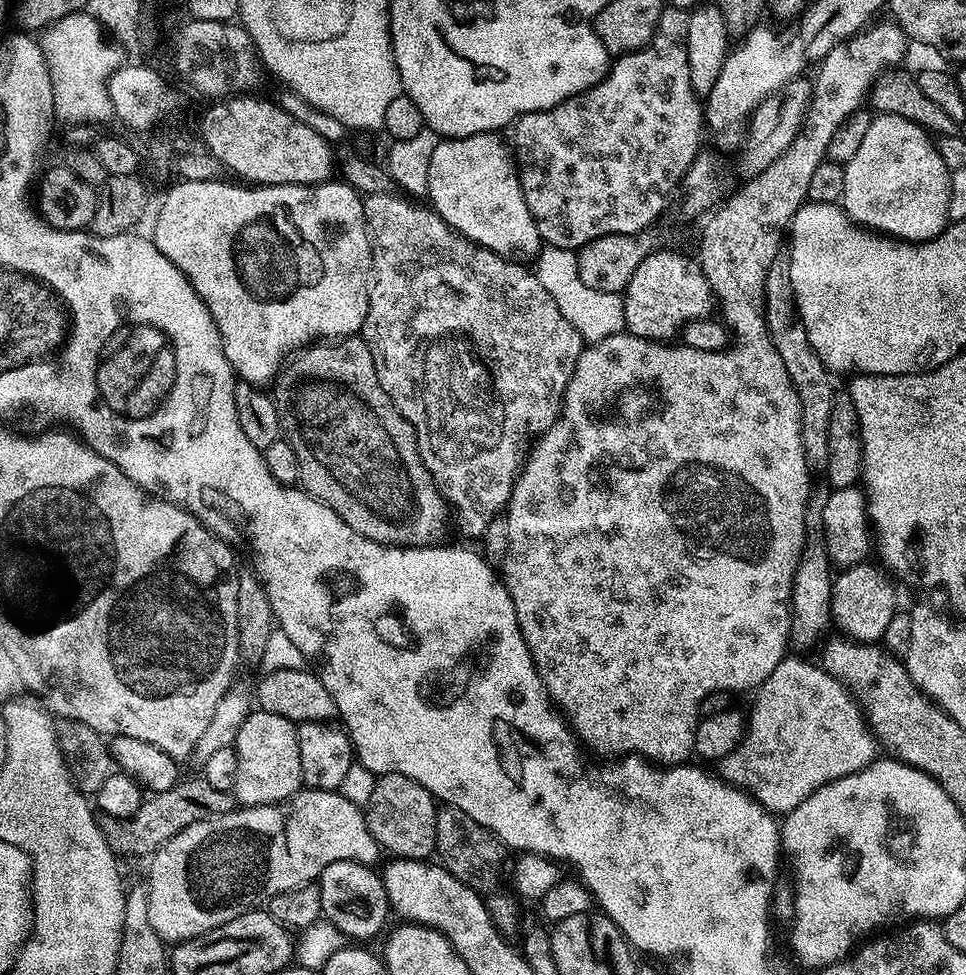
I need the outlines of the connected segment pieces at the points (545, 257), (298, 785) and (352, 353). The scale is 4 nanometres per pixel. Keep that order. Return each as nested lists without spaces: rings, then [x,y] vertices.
[[[541,247],[534,261],[538,282],[546,286],[546,294],[554,298],[558,310],[562,310],[566,322],[578,330],[581,341],[595,342],[611,336],[621,335],[624,327],[624,297],[621,293],[603,293],[592,290],[578,276],[577,253],[571,248]]]
[[[253,711],[235,742],[238,774],[234,795],[241,805],[279,804],[302,788],[302,758],[298,752],[297,725],[273,712]]]
[[[353,334],[347,338],[337,339],[335,342],[313,342],[297,351],[295,355],[291,357],[281,367],[278,375],[275,377],[274,385],[276,384],[276,404],[280,407],[280,424],[285,428],[287,439],[290,441],[292,449],[298,454],[298,466],[300,467],[300,478],[298,481],[299,487],[303,488],[304,491],[308,492],[316,500],[321,500],[326,506],[330,506],[330,510],[334,510],[338,514],[338,518],[342,518],[342,522],[346,522],[346,526],[350,526],[358,534],[362,534],[366,538],[370,538],[374,542],[379,544],[386,544],[389,546],[403,546],[406,548],[419,548],[421,546],[432,546],[437,543],[436,540],[440,536],[440,528],[444,520],[444,510],[446,511],[446,503],[440,492],[436,487],[435,482],[432,480],[432,475],[428,472],[428,468],[423,464],[423,460],[420,457],[420,445],[416,439],[416,431],[413,430],[411,422],[404,417],[404,415],[392,405],[392,400],[386,394],[386,390],[382,390],[382,382],[378,382],[378,374],[376,373],[376,367],[374,366],[374,358],[370,354],[368,349],[368,343],[363,340],[359,335]]]

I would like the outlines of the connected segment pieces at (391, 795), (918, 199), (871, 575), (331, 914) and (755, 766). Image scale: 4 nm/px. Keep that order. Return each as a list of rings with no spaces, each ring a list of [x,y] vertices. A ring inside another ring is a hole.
[[[392,772],[375,781],[372,793],[368,796],[368,808],[363,809],[364,820],[370,834],[379,842],[389,857],[401,860],[428,860],[436,851],[435,824],[438,815],[438,801],[414,778]]]
[[[889,112],[873,115],[870,130],[866,130],[854,158],[844,165],[846,190],[842,207],[848,219],[868,230],[905,242],[934,240],[949,223],[948,203],[950,202],[950,171],[940,157],[935,143],[928,141],[929,133],[901,116]]]
[[[872,563],[845,568],[832,581],[831,619],[834,624],[836,620],[845,637],[861,642],[879,641],[886,634],[886,626],[890,626],[890,622],[898,615],[893,577],[879,563]]]
[[[343,860],[330,862],[326,870],[322,870],[318,887],[322,894],[322,916],[329,920],[345,938],[352,942],[368,942],[384,928],[390,917],[390,905],[384,877],[375,867]]]
[[[793,654],[785,655],[782,662],[778,662],[778,666],[774,666],[774,670],[770,674],[770,678],[766,678],[755,689],[754,696],[756,701],[752,704],[751,712],[746,718],[746,733],[740,745],[736,747],[730,754],[726,754],[718,761],[718,775],[725,783],[739,788],[741,792],[747,792],[752,799],[757,800],[768,812],[773,814],[787,814],[792,812],[802,802],[806,802],[806,798],[810,798],[810,794],[814,794],[814,790],[818,790],[822,786],[826,786],[830,782],[834,782],[838,778],[846,778],[855,772],[861,772],[866,765],[877,759],[878,741],[874,735],[872,728],[859,703],[854,699],[853,693],[849,691],[845,685],[841,684],[836,677],[831,676],[829,672],[825,672],[819,663],[807,664],[804,660],[799,660]]]

